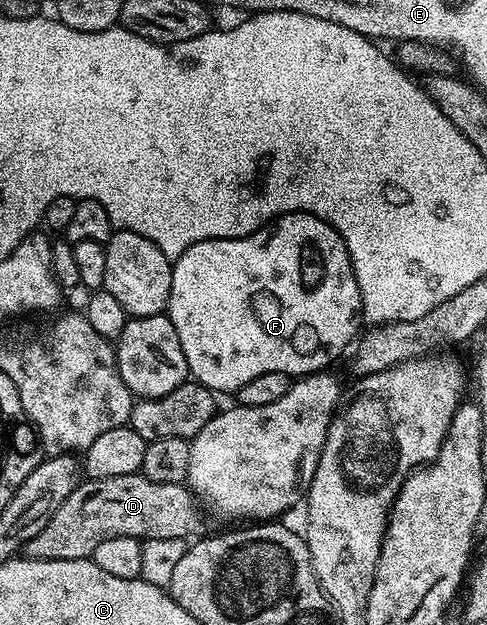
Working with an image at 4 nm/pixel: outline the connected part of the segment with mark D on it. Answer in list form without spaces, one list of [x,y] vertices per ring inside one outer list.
[[[131,472],[114,478],[81,479],[54,510],[54,514],[26,545],[33,560],[87,560],[98,542],[115,536],[135,536],[141,541],[158,538],[184,540],[200,528],[200,508],[191,488],[174,482],[158,482]]]

